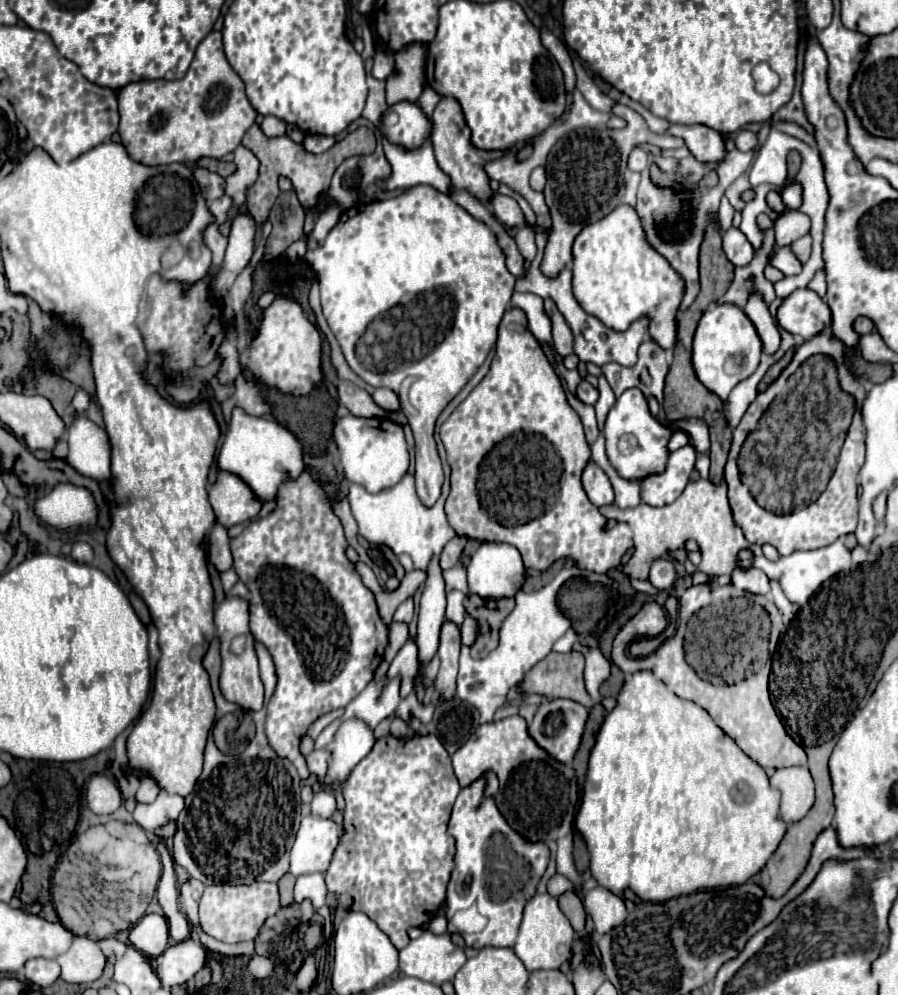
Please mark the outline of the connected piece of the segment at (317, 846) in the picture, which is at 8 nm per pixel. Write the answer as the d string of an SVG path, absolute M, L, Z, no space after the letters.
M305 816L289 850L289 872L293 876L325 872L339 842L339 826L331 818Z

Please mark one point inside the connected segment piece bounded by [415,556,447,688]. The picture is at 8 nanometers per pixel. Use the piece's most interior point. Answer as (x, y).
(432, 606)

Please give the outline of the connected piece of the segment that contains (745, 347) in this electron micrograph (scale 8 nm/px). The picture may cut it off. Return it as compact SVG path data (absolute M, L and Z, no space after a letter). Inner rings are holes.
M717 304L701 316L693 340L693 366L703 386L715 392L721 400L729 396L733 386L737 386L741 380L749 378L755 372L761 356L761 338L757 336L753 322L739 306Z

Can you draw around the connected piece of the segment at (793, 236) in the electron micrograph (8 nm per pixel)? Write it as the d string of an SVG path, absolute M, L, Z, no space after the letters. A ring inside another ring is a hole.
M787 212L787 214L779 216L777 222L775 222L777 244L779 246L789 246L791 242L795 242L803 234L807 234L809 228L811 228L809 216L805 216L803 212Z

